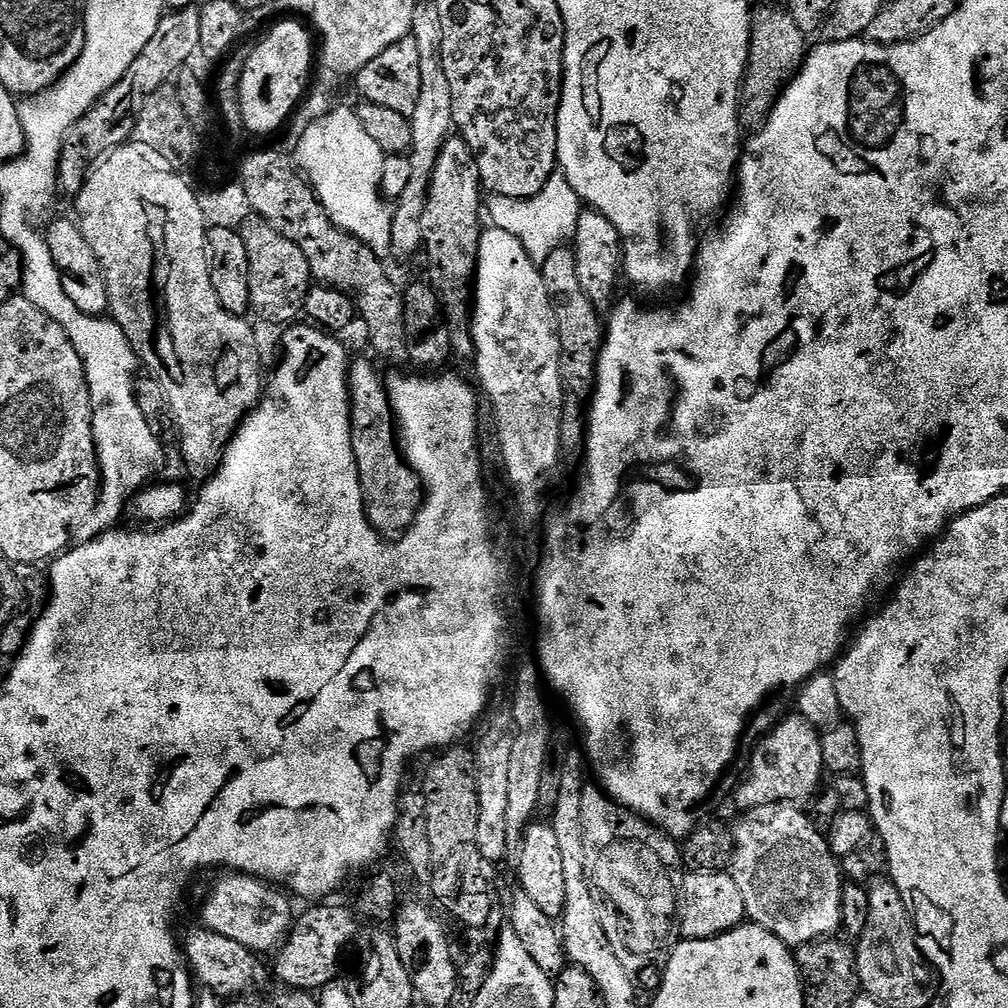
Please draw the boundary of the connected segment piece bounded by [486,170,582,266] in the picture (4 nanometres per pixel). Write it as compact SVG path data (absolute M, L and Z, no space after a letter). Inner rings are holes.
M559 170L553 172L546 186L542 186L542 190L528 200L493 195L489 195L486 200L486 216L492 219L489 220L491 227L506 230L506 234L514 234L514 238L522 242L526 254L530 254L538 266L544 265L546 258L550 258L556 248L575 237L581 211L579 194Z

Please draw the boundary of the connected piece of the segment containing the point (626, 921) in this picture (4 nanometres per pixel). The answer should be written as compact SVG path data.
M592 782L585 783L582 790L581 822L585 878L600 905L604 933L610 938L610 946L614 946L614 954L618 954L618 962L633 974L644 972L647 968L659 969L667 964L672 949L678 943L680 889L685 878L681 845L643 816L637 816L610 799L603 788Z

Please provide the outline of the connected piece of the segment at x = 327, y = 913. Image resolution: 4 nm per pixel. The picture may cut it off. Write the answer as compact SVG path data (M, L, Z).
M328 902L321 908L312 908L309 912L304 912L301 916L295 917L292 931L288 933L286 939L279 945L278 951L275 953L276 968L274 964L274 976L292 990L323 990L333 983L332 980L336 976L336 971L340 968L340 948L344 948L348 943L355 941L358 936L356 932L356 916L357 913L352 912L348 908L339 908L338 905L328 905Z

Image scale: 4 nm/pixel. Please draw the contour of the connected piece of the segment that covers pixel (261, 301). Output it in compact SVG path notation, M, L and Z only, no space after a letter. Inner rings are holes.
M251 214L238 229L250 258L250 312L268 324L288 326L303 313L308 289L314 281L306 254L290 238L282 238L266 218ZM297 315L297 316L296 316ZM296 316L296 317L295 317Z

